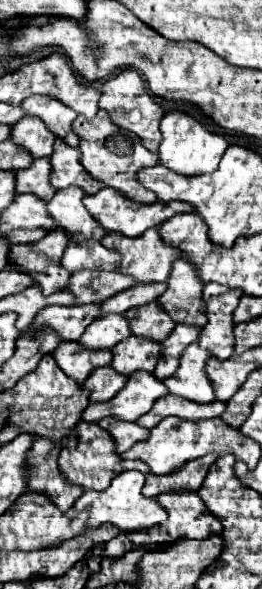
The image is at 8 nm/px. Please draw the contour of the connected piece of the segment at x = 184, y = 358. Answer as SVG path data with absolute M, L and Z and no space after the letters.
M198 343L188 345L180 355L178 371L164 381L168 393L184 397L194 403L212 403L214 389L210 387L210 381L204 371L208 359L208 351L204 351Z

